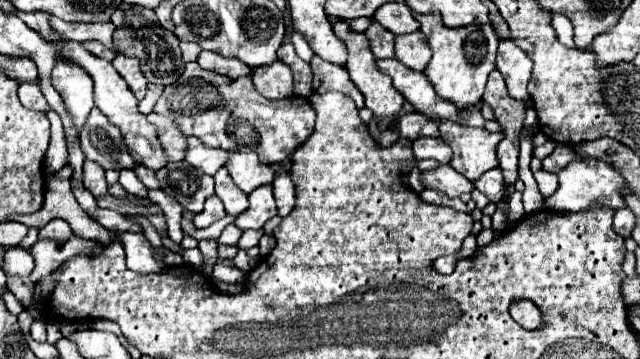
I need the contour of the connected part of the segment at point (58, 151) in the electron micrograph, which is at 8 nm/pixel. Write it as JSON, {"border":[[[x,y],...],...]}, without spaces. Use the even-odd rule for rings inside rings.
{"border":[[[46,111],[50,123],[52,123],[52,137],[50,137],[50,147],[46,153],[44,169],[46,173],[56,173],[62,167],[68,165],[68,151],[66,151],[66,141],[64,141],[64,129],[62,121],[56,111]]]}

